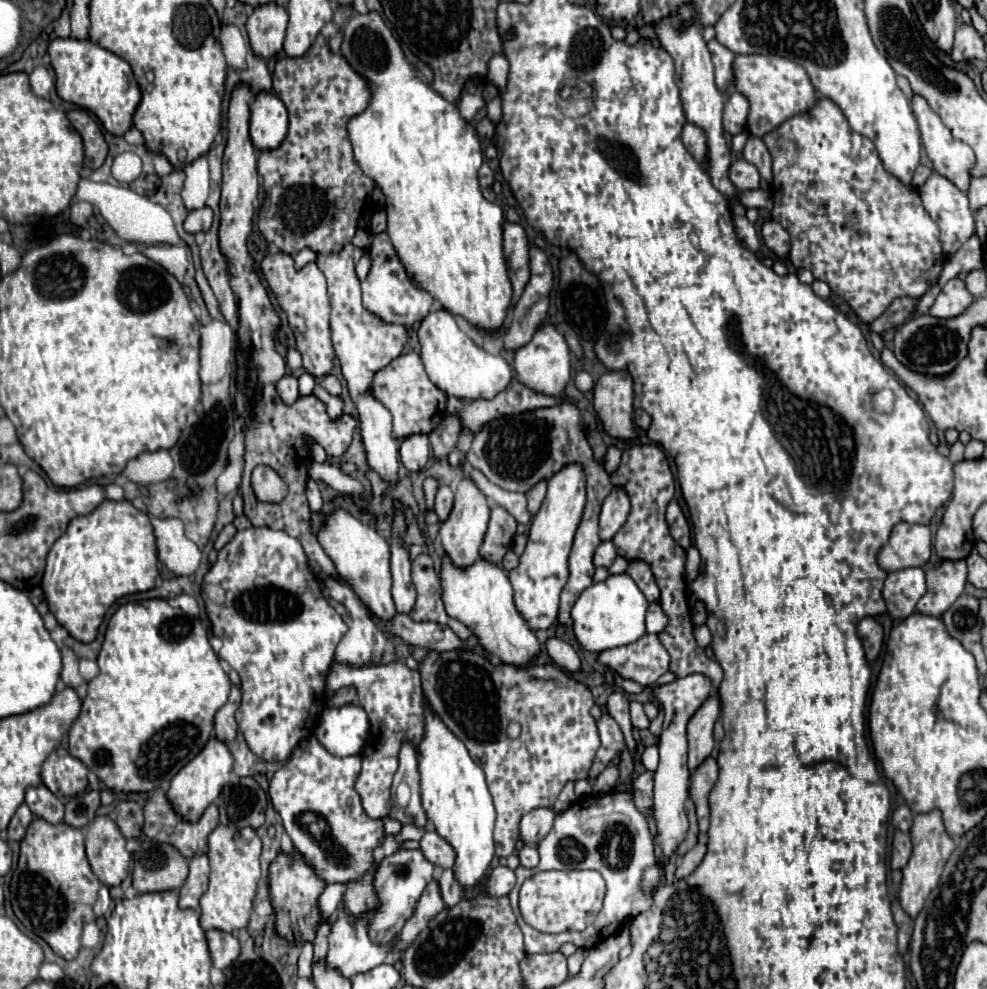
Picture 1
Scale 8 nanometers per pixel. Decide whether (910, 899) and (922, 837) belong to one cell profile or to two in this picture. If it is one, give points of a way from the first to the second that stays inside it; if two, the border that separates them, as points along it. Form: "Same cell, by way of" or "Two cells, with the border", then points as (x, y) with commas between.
Same cell, by way of (921, 893)

